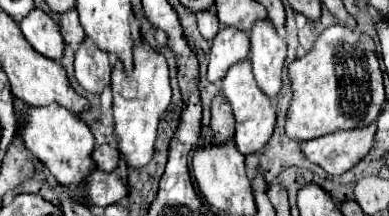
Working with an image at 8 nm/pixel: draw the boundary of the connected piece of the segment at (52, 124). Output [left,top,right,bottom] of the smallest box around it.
[19,103,117,193]

